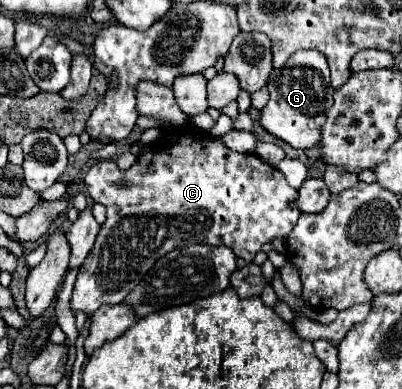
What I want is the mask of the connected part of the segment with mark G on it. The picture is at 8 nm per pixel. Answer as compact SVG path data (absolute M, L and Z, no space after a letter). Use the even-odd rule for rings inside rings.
M296 51L284 67L272 69L268 77L270 99L262 109L260 125L280 141L294 149L310 149L318 145L318 129L326 121L326 111L332 105L334 89L330 85L330 71L326 59L318 51Z

